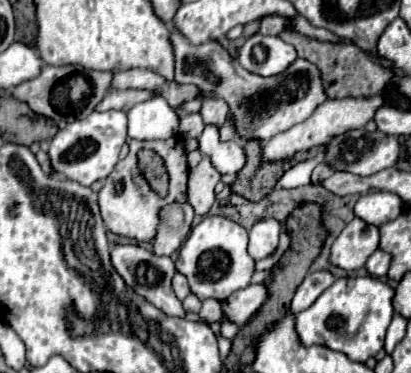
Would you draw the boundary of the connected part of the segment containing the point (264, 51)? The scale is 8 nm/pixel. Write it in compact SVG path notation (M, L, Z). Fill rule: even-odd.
M253 35L239 49L239 65L251 73L271 77L283 73L297 59L295 47L285 43L279 37Z

